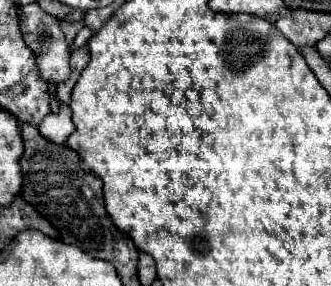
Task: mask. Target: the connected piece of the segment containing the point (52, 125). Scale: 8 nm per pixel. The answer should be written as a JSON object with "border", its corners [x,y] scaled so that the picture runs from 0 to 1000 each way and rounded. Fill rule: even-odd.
{"border":[[[181,353],[181,388],[151,395],[121,437],[121,465],[157,500],[199,500],[205,479],[224,465],[224,430],[211,416],[211,374]]]}

